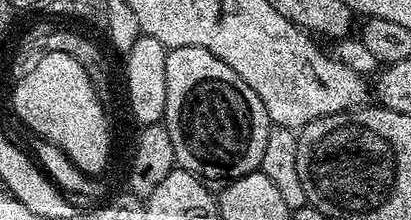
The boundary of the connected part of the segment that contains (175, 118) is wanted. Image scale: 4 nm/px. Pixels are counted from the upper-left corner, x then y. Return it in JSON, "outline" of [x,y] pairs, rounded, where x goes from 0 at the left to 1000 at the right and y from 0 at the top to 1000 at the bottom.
{"outline":[[[453,209],[409,236],[404,500],[394,559],[414,609],[414,645],[423,645],[431,750],[499,823],[562,827],[635,759],[657,577],[647,482],[637,482],[637,445],[628,445],[628,427],[618,427],[618,409],[608,409],[608,391],[599,391],[599,373],[589,373],[589,355],[579,355],[560,300],[550,300],[550,282],[521,264],[521,245],[496,218]]]}

